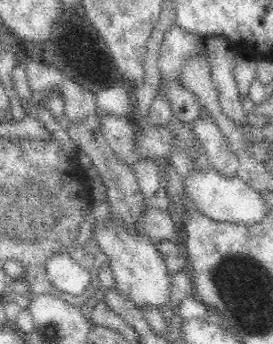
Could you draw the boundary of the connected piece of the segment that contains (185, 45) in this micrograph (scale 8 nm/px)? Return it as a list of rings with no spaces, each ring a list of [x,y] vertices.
[[[176,22],[163,31],[157,59],[161,81],[177,79],[186,57],[200,53],[203,37],[182,29]]]

